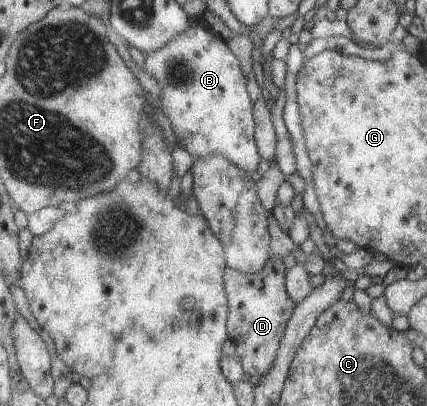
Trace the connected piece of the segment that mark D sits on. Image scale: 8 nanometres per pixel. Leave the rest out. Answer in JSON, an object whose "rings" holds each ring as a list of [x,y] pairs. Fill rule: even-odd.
{"rings":[[[275,254],[257,273],[246,274],[227,268],[225,286],[231,309],[227,321],[229,337],[235,341],[235,355],[243,363],[244,371],[253,379],[254,387],[275,365],[288,323],[295,312],[296,304],[287,291],[288,273],[284,261]]]}

